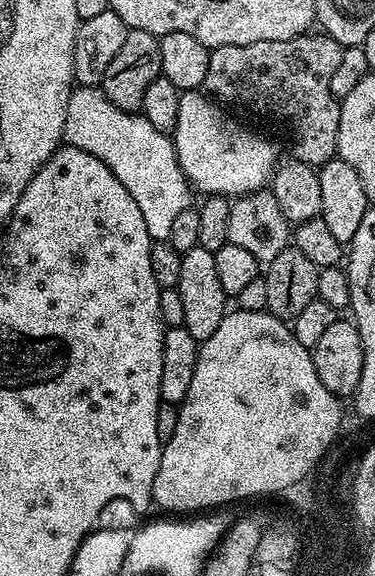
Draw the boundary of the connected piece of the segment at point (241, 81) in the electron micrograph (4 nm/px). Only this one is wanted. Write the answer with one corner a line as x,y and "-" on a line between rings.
324,35
309,36
228,45
212,50
204,88
226,106
242,105
245,109
258,109
278,117
282,127
293,132
292,156
320,167
334,160
337,152
341,103
331,93
331,75
339,65
343,47

